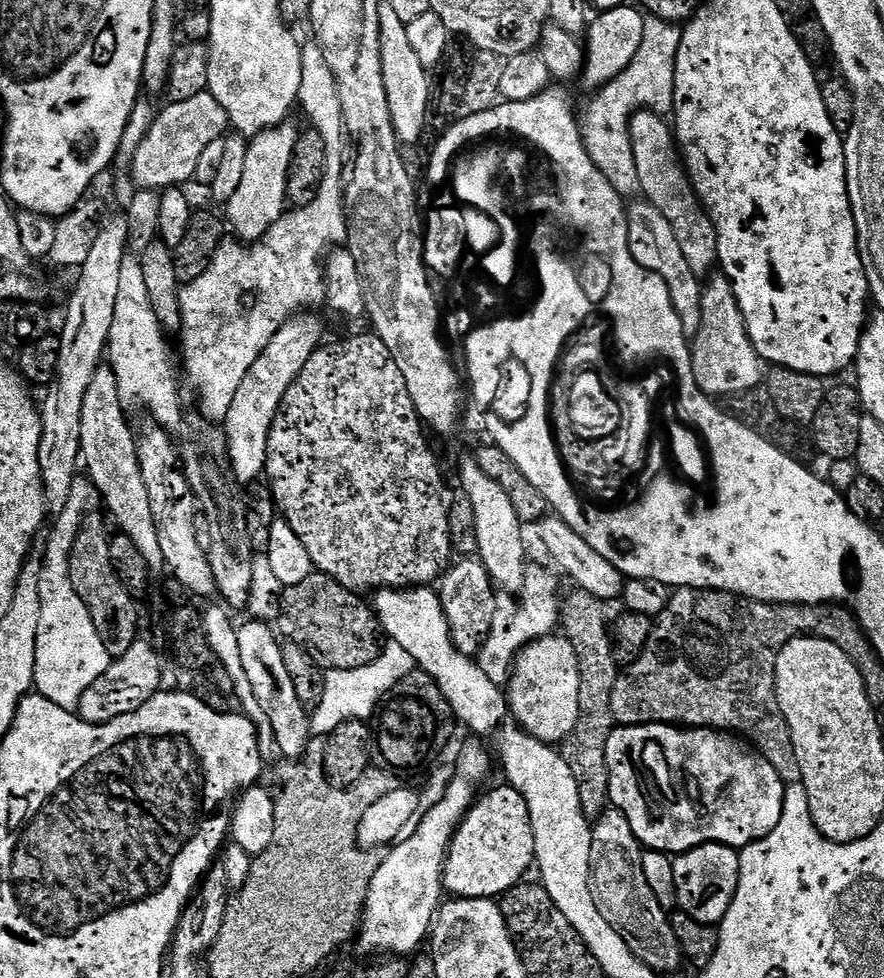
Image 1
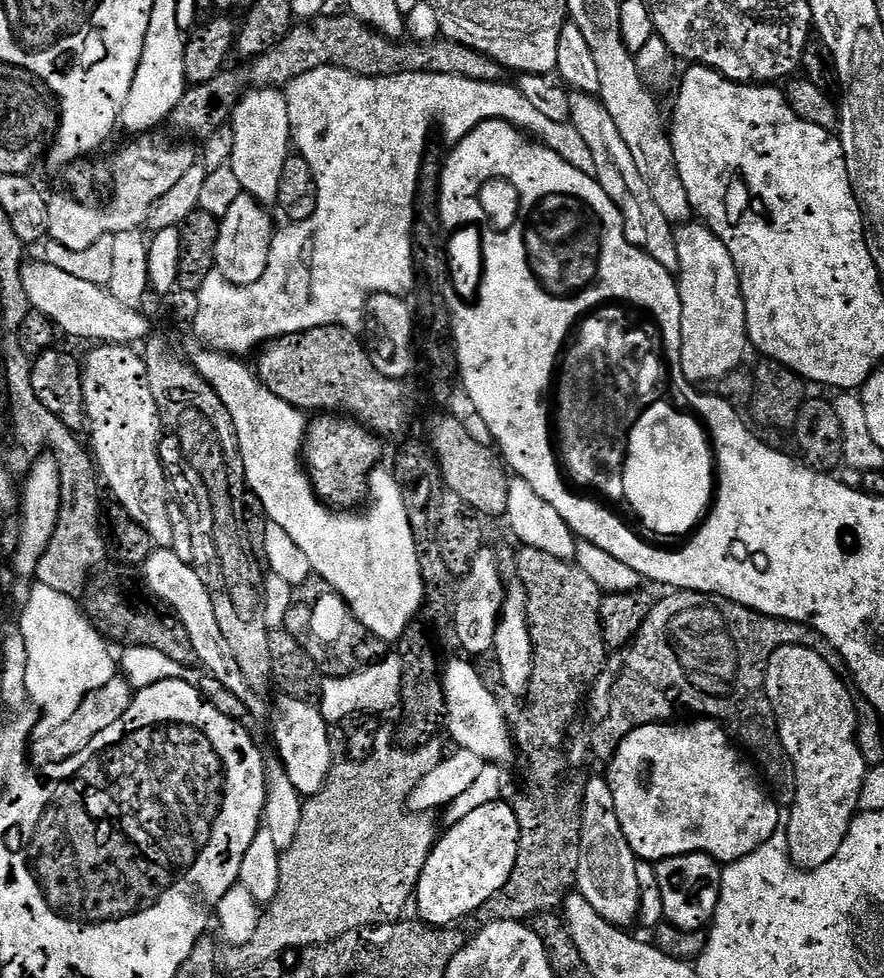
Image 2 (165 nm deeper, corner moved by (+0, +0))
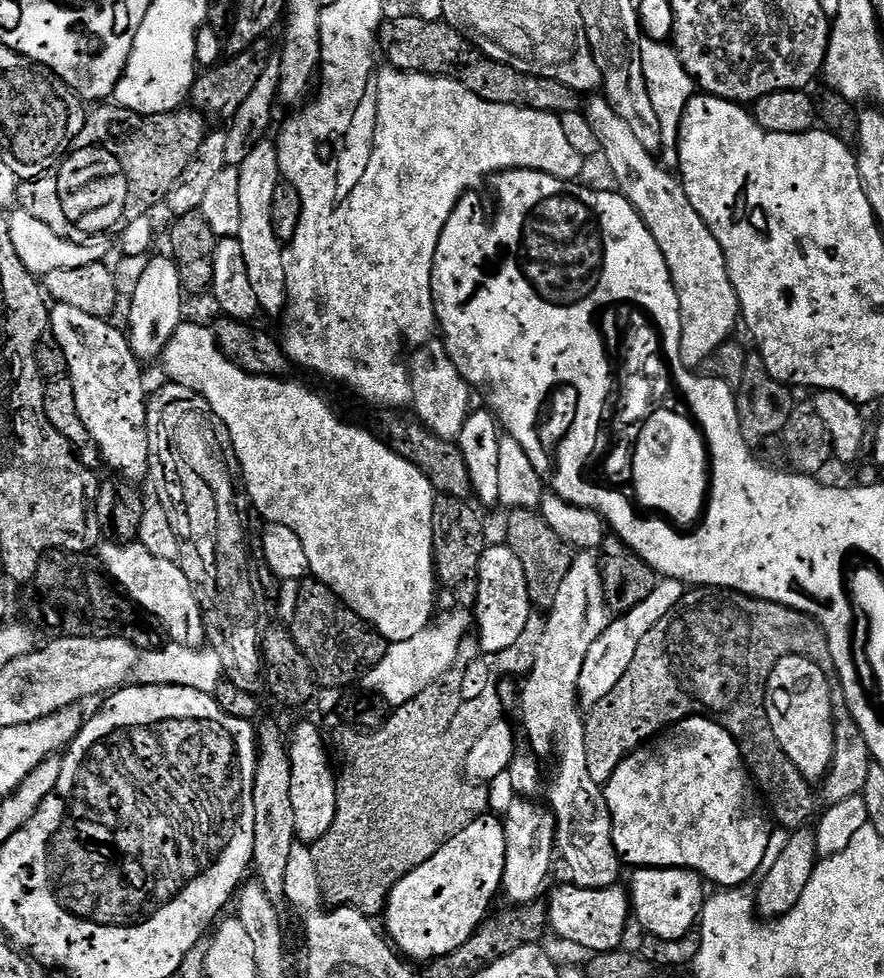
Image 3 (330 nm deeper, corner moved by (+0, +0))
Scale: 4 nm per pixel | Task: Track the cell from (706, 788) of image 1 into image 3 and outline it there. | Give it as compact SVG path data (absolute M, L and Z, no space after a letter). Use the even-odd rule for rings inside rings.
M693 714L685 716L683 720L677 720L667 734L661 735L655 742L649 743L647 746L641 746L635 752L631 752L629 756L625 756L620 765L614 770L612 777L608 779L607 784L603 785L603 790L610 810L610 818L612 819L614 846L625 865L632 864L631 866L635 866L637 869L688 868L690 871L699 872L709 885L716 884L712 886L726 889L747 885L747 880L756 871L759 873L769 859L768 841L770 833L768 833L768 824L770 825L770 820L762 807L761 801L758 799L758 792L750 779L750 773L744 767L744 757L740 755L740 747L736 745L736 740L724 727L703 714Z

